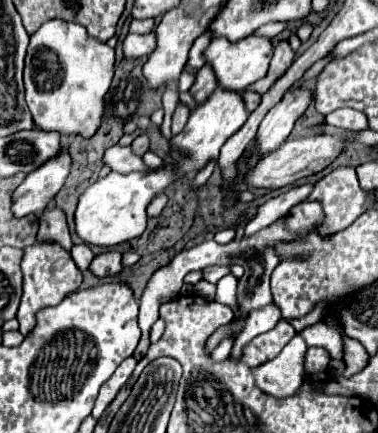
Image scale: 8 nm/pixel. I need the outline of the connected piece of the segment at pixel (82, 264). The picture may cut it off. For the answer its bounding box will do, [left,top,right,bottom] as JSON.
[70,244,94,272]

